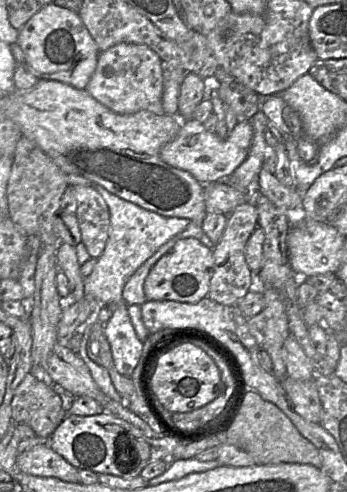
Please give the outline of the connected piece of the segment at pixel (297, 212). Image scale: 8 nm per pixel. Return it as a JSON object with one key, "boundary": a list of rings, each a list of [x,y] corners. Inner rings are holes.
{"boundary":[[[261,168],[258,174],[256,190],[267,197],[275,206],[287,211],[291,226],[305,219],[301,192],[296,188],[284,186],[274,173]]]}

